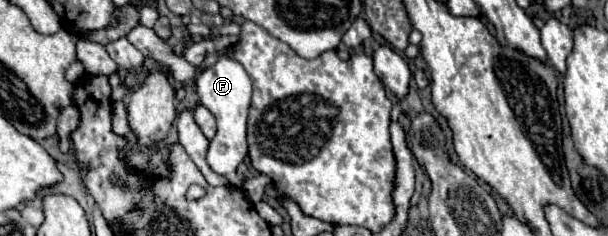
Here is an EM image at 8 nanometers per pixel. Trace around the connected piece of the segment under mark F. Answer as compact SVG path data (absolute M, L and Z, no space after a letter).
M219 55L217 61L211 67L205 67L197 75L197 95L201 105L205 105L217 119L217 133L209 141L209 151L207 151L207 163L211 165L213 171L225 175L231 185L241 187L243 181L235 173L237 165L245 159L247 155L247 113L251 105L251 79L247 71L241 67L241 63L233 61L227 55Z

